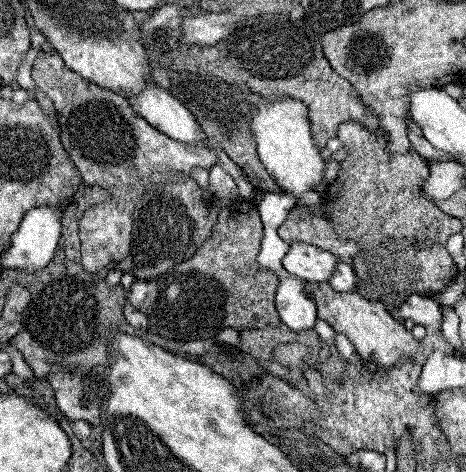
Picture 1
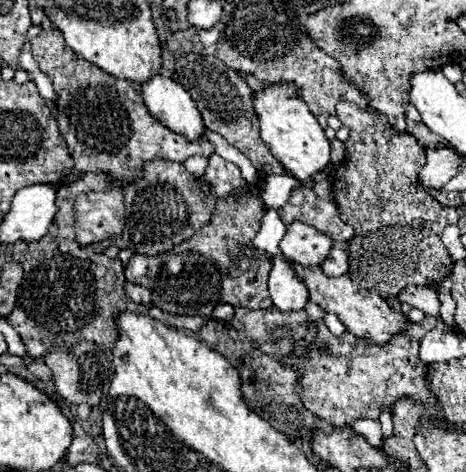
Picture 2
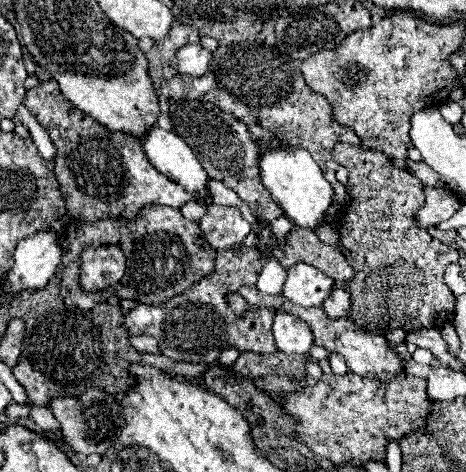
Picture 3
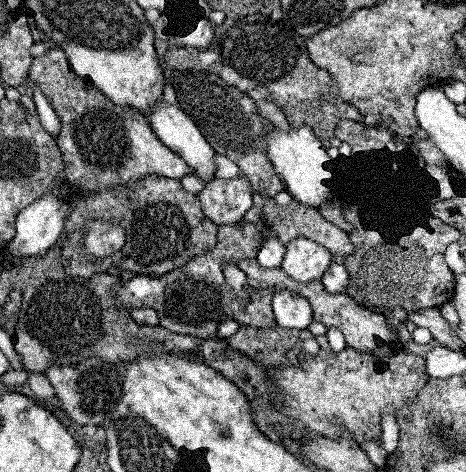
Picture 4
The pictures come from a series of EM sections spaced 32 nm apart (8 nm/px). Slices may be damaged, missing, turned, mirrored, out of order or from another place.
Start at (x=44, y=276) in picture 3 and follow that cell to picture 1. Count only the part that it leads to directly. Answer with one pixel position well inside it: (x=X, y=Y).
(x=38, y=240)

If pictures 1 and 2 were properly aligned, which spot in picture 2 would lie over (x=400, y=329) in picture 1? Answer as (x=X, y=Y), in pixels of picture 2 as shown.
(x=396, y=312)

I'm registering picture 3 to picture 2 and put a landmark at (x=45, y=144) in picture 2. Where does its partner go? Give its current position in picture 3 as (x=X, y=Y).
(x=44, y=196)

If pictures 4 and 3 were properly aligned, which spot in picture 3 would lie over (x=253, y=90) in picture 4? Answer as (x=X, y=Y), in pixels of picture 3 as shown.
(x=248, y=116)

